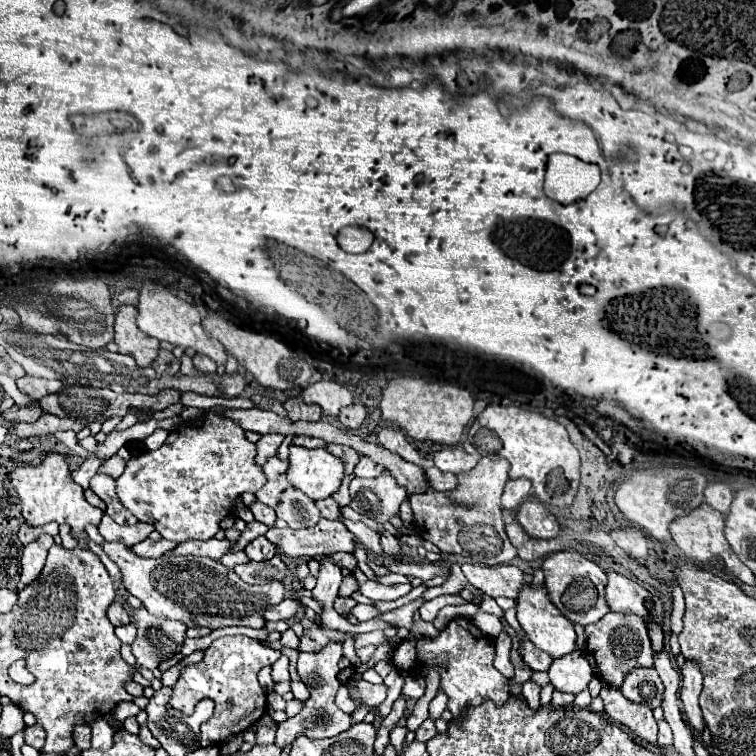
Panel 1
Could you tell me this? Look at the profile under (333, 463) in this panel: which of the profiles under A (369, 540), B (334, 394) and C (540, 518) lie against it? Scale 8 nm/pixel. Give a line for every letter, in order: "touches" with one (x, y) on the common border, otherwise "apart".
A: apart
B: apart
C: apart

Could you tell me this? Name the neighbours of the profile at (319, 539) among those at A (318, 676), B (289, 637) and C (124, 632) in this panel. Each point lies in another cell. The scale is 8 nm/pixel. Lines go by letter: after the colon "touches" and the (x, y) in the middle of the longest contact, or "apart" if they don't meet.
A: apart
B: apart
C: apart

